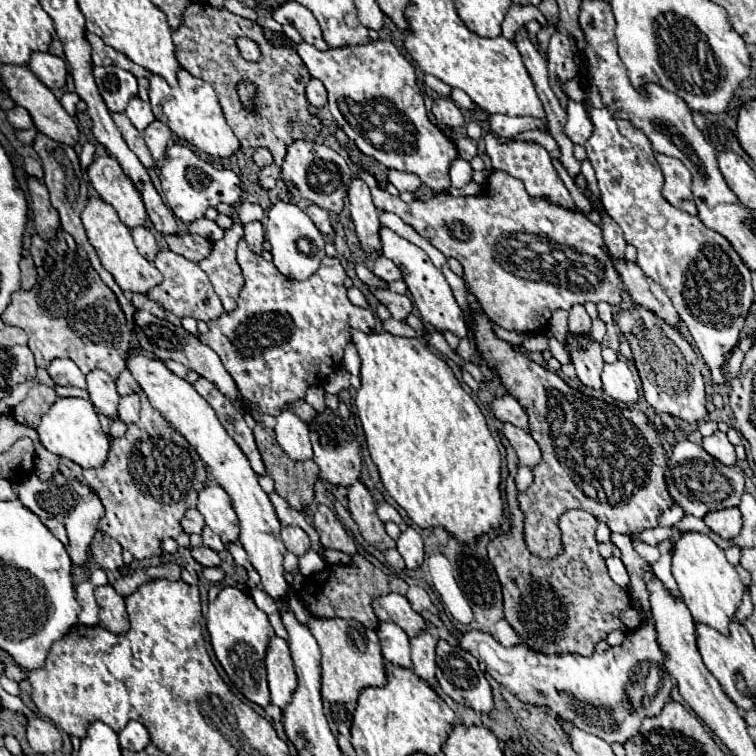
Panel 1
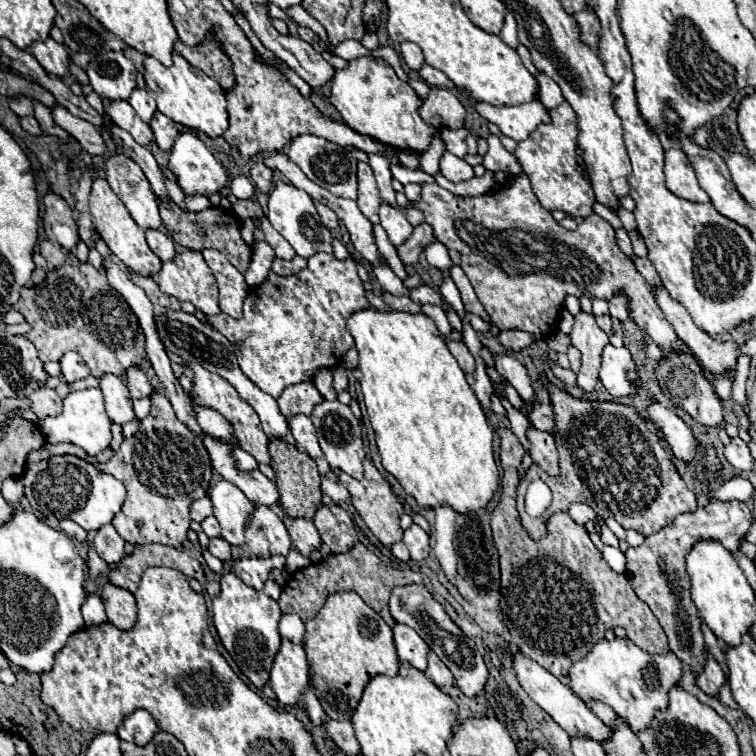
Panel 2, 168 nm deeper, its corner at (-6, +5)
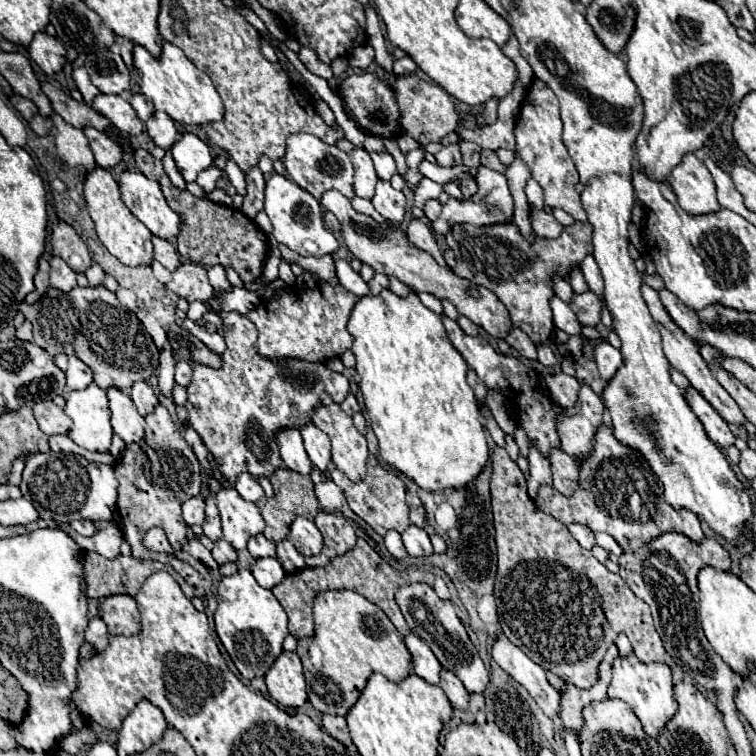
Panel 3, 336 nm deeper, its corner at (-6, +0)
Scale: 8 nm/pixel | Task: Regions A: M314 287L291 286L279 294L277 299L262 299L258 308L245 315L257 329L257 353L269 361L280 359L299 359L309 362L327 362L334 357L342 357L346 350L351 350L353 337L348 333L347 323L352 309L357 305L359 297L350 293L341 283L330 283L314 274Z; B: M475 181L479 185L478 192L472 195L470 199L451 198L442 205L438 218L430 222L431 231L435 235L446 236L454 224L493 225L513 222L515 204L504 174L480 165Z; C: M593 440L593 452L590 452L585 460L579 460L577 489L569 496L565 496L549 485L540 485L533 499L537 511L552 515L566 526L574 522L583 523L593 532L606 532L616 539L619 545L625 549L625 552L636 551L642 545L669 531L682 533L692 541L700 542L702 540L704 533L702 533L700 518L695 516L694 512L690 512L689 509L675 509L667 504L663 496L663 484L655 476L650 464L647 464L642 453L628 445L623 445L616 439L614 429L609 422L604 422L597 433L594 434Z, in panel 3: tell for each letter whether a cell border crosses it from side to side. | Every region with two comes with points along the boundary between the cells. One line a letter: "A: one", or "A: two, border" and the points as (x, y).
A: one
B: one
C: one

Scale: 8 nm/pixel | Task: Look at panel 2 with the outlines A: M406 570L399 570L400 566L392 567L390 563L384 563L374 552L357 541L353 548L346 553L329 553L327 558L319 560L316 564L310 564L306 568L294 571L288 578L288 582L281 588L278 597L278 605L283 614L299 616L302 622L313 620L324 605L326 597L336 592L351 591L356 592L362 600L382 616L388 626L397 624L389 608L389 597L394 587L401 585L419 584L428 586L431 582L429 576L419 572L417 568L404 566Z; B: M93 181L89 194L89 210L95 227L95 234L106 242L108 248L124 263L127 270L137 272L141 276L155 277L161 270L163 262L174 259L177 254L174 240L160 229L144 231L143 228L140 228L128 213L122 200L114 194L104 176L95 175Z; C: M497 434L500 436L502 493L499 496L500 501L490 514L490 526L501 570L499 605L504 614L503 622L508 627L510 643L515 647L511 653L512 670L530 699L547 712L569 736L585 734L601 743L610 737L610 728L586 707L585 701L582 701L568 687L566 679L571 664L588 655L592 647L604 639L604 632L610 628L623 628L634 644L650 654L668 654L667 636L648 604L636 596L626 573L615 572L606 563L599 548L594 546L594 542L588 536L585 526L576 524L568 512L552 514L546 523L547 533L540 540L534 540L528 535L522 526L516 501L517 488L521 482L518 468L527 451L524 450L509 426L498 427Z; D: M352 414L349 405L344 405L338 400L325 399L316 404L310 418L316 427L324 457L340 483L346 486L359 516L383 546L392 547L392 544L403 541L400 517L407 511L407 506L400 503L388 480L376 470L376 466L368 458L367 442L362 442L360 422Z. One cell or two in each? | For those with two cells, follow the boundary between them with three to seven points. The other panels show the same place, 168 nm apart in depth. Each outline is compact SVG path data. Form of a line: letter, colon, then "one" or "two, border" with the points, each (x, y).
A: one
B: two, border (145, 231), (144, 236), (147, 245), (162, 262)
C: two, border (515, 650), (521, 651), (535, 659), (558, 678), (565, 681)
D: two, border (367, 458), (363, 461), (364, 475), (361, 479), (357, 479), (341, 470), (335, 473)

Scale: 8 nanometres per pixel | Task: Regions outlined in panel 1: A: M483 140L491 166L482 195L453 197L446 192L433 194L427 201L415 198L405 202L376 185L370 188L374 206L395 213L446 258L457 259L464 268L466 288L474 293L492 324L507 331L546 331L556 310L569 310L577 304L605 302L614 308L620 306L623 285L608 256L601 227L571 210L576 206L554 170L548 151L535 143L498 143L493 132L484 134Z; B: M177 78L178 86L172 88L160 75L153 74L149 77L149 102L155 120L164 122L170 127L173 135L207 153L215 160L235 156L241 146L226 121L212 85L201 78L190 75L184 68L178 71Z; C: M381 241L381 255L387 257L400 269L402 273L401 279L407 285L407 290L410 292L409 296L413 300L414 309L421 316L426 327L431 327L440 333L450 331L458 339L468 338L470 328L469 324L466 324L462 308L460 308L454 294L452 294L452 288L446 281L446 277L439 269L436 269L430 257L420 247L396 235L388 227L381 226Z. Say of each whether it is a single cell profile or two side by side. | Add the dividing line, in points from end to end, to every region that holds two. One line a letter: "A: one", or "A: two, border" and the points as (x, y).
A: two, border (490, 169), (499, 168), (517, 178), (534, 196), (543, 196), (556, 204), (570, 209)
B: one
C: one

